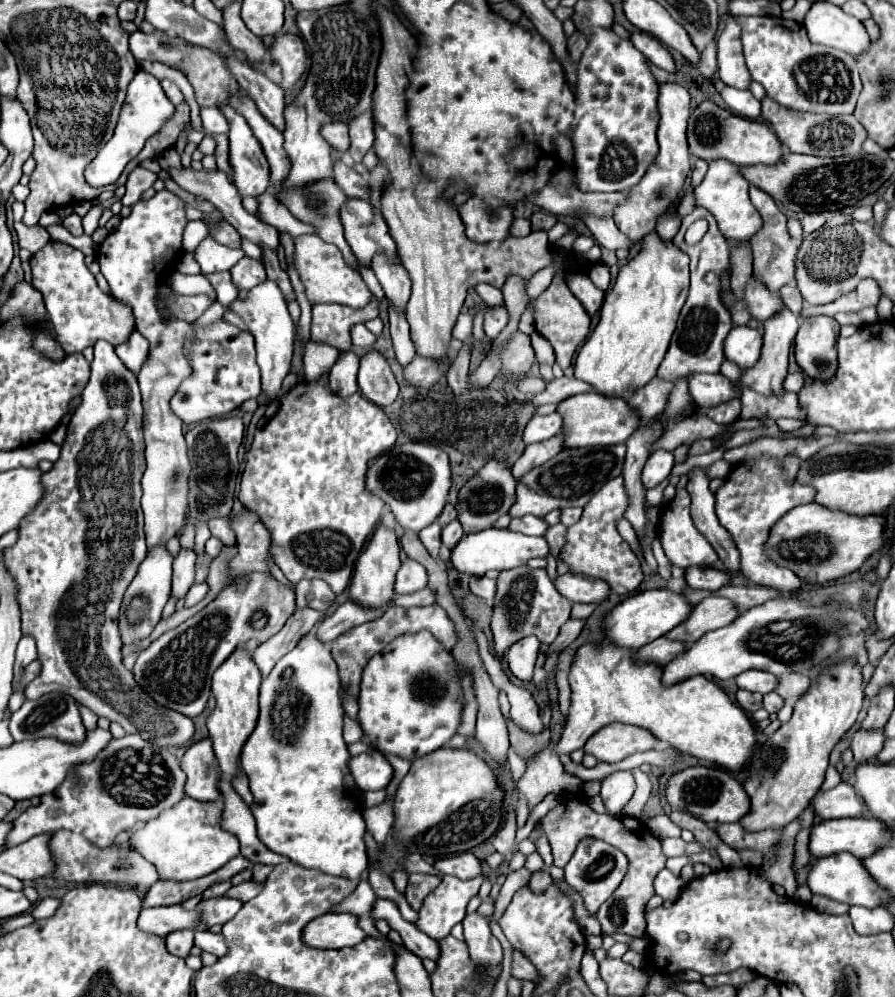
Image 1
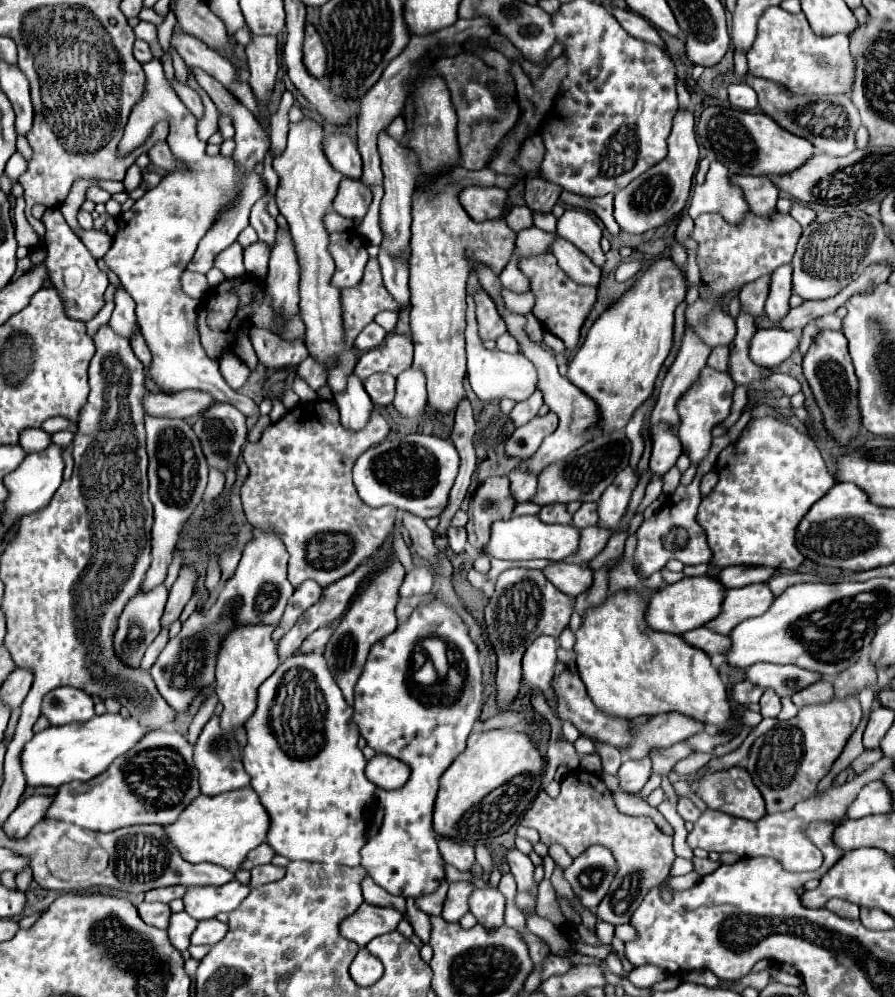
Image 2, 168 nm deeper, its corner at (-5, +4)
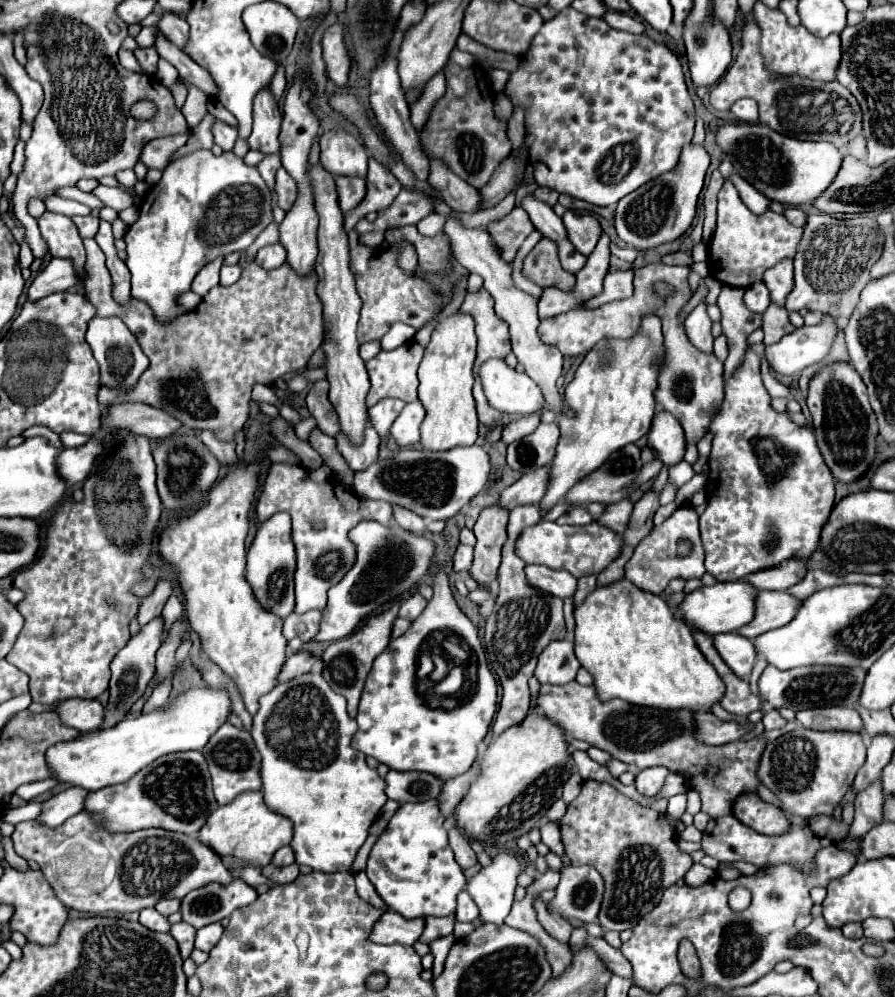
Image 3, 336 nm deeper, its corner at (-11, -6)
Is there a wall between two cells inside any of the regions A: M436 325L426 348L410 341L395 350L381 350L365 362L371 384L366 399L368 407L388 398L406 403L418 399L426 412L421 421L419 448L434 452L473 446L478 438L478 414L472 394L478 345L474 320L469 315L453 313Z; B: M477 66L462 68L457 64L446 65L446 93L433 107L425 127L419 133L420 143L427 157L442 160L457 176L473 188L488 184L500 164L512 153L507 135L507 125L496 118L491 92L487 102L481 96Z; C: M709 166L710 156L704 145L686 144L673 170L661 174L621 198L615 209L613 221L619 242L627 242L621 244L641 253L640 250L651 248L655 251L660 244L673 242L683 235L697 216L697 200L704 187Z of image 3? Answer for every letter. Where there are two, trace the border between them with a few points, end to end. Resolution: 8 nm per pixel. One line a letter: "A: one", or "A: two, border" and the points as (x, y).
A: two, border (424, 348), (417, 369), (418, 398)
B: one
C: one

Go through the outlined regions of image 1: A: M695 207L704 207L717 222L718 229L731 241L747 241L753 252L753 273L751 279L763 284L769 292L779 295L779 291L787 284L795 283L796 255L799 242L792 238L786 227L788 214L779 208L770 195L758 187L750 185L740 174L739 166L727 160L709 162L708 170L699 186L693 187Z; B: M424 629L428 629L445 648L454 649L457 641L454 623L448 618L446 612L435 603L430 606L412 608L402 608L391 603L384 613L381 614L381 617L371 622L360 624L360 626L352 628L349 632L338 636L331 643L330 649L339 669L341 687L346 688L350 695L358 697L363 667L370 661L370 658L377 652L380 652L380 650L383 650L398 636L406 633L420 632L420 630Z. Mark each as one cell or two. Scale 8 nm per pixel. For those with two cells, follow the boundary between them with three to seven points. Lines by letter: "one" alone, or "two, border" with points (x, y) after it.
A: two, border (750, 185), (748, 187), (749, 200), (761, 218), (761, 226), (747, 241)
B: one

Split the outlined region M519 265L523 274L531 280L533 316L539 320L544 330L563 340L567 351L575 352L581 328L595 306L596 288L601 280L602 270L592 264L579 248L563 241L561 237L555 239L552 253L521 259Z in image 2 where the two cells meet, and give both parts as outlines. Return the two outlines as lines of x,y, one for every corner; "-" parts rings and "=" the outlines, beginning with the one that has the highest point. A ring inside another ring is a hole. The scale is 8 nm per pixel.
558,237
555,239
552,253
559,266
572,281
579,285
598,287
602,270
592,264
586,254
583,254
579,248
=
553,253
521,259
519,265
523,274
531,280
531,292
534,297
533,316
539,320
544,330
563,340
567,351
575,352
581,328
595,306
596,287
579,285
568,278

